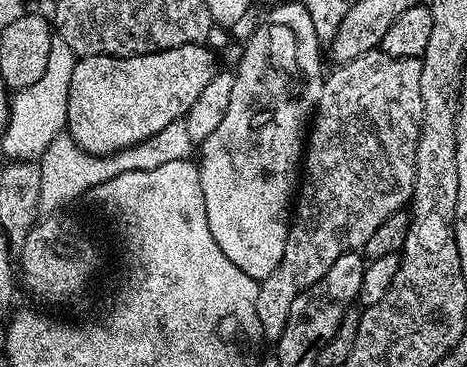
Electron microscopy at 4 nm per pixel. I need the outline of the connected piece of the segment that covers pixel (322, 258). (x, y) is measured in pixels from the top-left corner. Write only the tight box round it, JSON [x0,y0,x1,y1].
[255,48,423,340]

